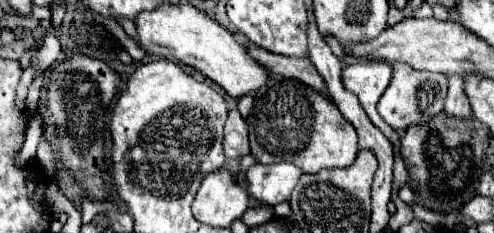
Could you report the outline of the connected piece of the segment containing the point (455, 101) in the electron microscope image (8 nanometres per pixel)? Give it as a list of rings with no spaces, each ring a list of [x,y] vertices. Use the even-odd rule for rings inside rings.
[[[449,76],[449,94],[445,98],[445,112],[449,116],[471,118],[471,104],[463,90],[463,76]]]

